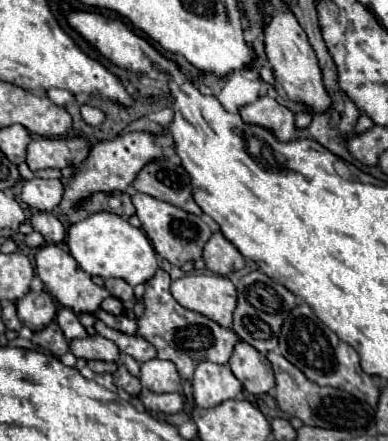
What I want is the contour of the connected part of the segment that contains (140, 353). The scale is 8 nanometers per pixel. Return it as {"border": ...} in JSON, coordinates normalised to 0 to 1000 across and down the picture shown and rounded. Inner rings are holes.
{"border":[[[258,723],[247,728],[242,746],[247,746],[263,764],[294,773],[294,778],[304,782],[309,800],[340,805],[356,823],[371,823],[371,819],[387,819],[387,814],[402,810],[402,791],[397,791],[366,760],[325,760],[325,755],[309,755],[309,751],[278,741],[273,732],[263,732]]]}

